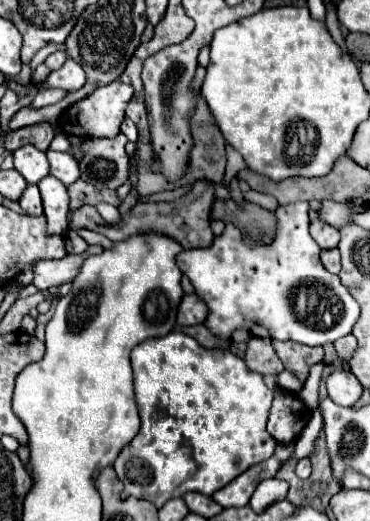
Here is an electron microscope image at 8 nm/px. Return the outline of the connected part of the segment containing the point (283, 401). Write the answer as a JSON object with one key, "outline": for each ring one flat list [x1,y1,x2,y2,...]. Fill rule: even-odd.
{"outline":[[291,393,291,401,289,395,277,395,271,407,267,431,277,443,293,443,307,425,309,417,311,411,303,405,297,393]]}

